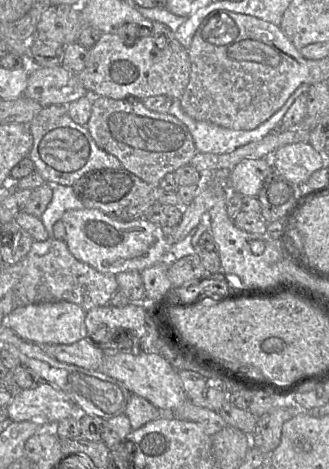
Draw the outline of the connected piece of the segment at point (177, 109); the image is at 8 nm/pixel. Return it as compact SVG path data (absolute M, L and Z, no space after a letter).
M309 84L300 85L275 114L253 130L232 130L209 122L196 121L182 110L179 99L173 99L169 114L186 125L198 152L225 154L245 144L259 141L271 131L277 129L281 119L296 98L306 93L309 87Z

